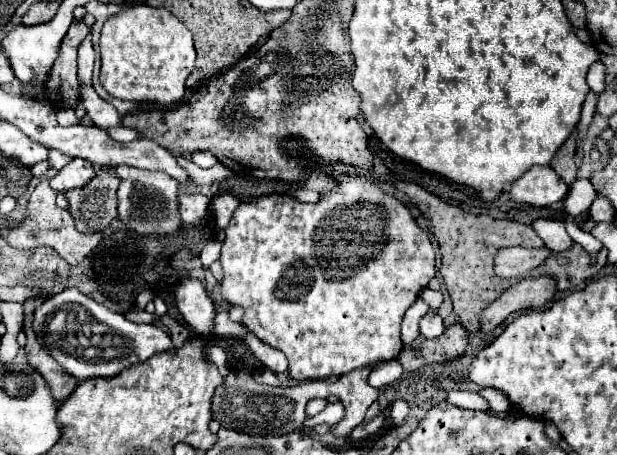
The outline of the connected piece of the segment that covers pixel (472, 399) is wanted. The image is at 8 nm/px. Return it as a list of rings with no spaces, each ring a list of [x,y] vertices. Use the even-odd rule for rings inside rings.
[[[449,392],[447,402],[457,408],[467,408],[467,410],[479,410],[479,412],[489,410],[487,400],[477,392]]]

